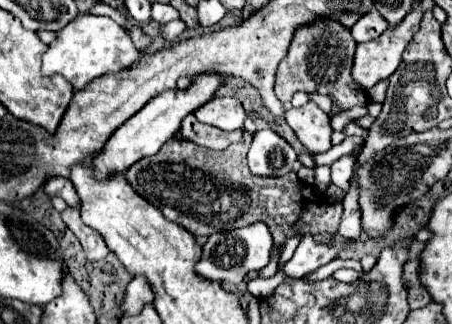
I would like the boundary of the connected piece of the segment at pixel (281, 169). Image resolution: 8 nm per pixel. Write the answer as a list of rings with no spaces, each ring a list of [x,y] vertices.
[[[264,129],[254,133],[252,147],[248,151],[248,167],[262,177],[280,177],[292,171],[296,151],[278,133]]]

